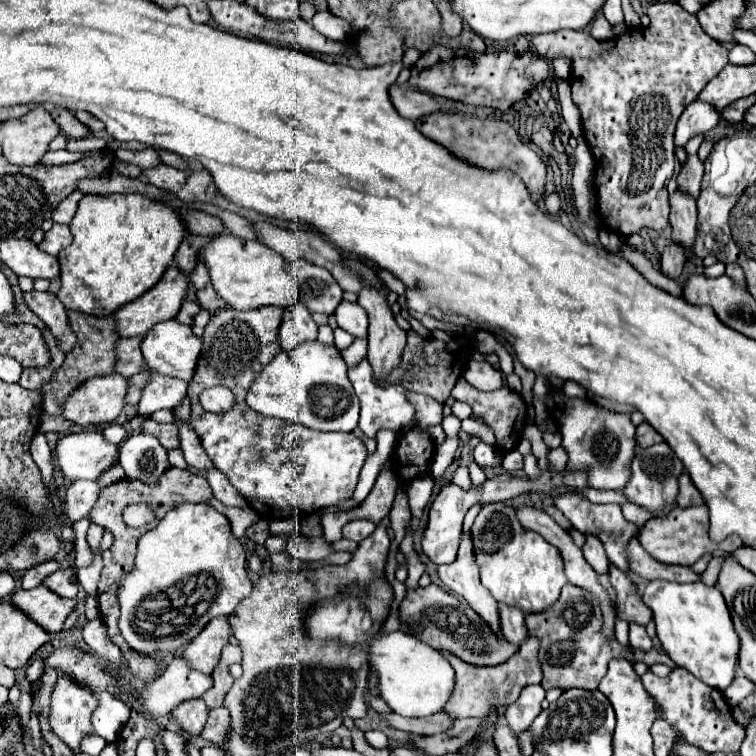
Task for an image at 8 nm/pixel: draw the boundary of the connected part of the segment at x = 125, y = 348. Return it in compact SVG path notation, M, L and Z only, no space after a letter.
M120 338L116 342L116 372L122 376L134 376L142 370L142 352L140 352L142 338Z

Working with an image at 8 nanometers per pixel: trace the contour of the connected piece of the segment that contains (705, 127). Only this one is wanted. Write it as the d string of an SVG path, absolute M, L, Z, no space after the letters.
M694 100L678 120L676 136L674 136L676 146L684 146L696 134L712 130L718 124L718 120L720 120L720 114L712 108L712 104Z

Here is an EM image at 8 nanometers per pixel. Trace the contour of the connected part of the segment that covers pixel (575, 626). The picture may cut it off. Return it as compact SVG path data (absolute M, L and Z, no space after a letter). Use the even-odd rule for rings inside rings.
M564 586L560 598L548 608L546 612L540 614L528 614L526 616L526 626L530 630L530 636L540 638L540 664L544 672L542 688L560 688L560 690L570 690L570 688L584 688L584 690L596 690L600 680L606 674L606 664L610 658L622 656L630 662L644 662L648 666L662 662L671 669L676 668L675 663L664 654L664 650L652 648L648 652L642 650L626 650L622 648L616 640L608 642L600 634L600 606L596 606L596 600L586 592L576 586ZM562 640L572 640L576 644L556 644Z

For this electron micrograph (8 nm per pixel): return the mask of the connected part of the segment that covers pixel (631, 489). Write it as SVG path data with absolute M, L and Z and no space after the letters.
M666 442L654 444L646 450L638 450L634 462L632 462L632 478L628 486L624 488L624 494L630 502L644 506L648 510L660 510L674 504L678 494L678 476L684 472L682 462L676 458L676 454L670 450Z

